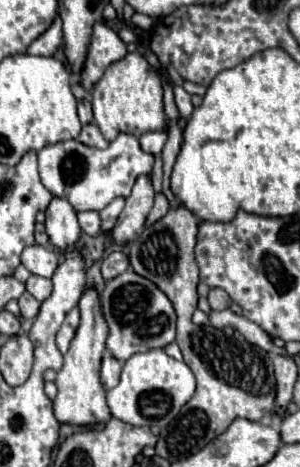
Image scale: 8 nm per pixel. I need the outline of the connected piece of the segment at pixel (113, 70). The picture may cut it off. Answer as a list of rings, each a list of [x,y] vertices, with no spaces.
[[[128,52],[122,60],[112,62],[92,90],[94,120],[104,138],[112,142],[120,132],[128,132],[134,136],[160,132],[166,122],[162,92],[162,80],[158,72],[146,62],[140,52]]]

